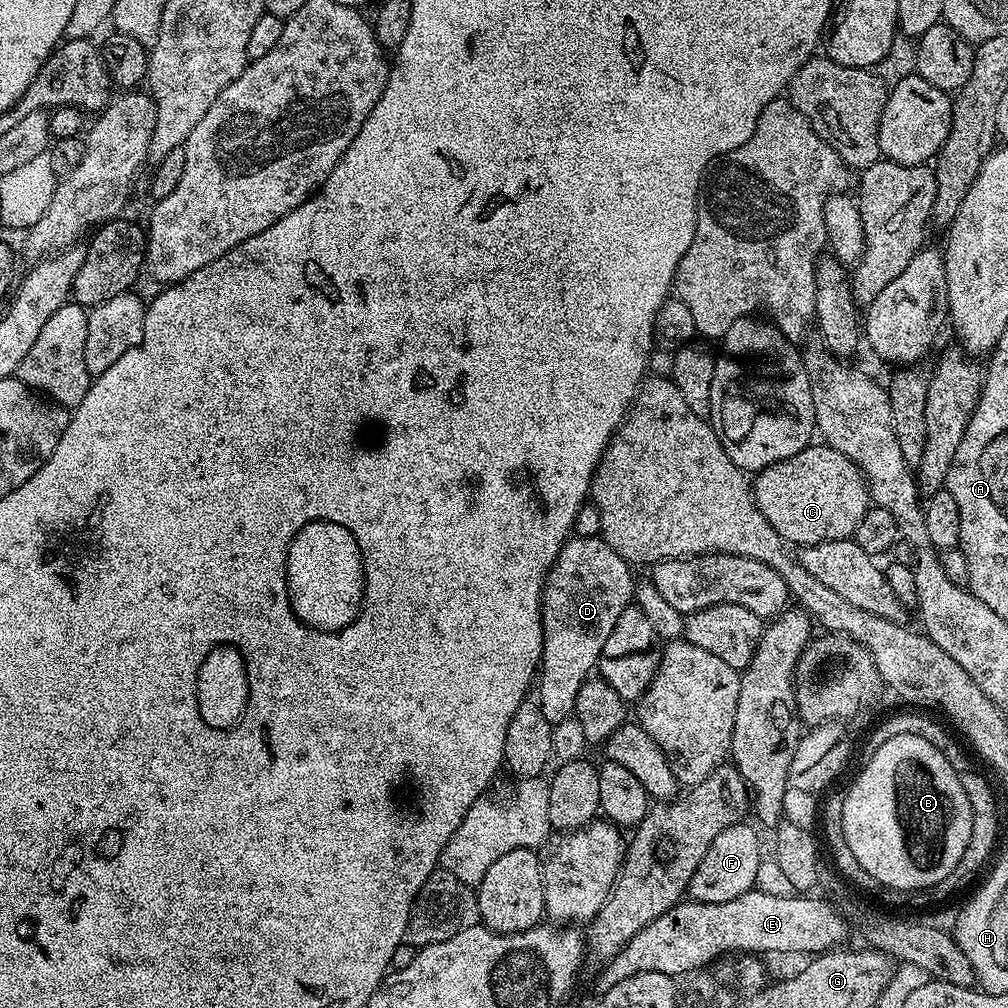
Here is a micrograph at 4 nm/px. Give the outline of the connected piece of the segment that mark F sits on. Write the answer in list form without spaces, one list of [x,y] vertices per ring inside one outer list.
[[[741,822],[722,830],[714,842],[710,842],[710,850],[706,850],[706,858],[698,862],[698,870],[694,870],[694,878],[690,878],[687,895],[703,904],[714,902],[730,902],[730,898],[738,898],[738,894],[746,894],[756,887],[755,879],[762,859],[760,853],[760,836],[748,825]]]

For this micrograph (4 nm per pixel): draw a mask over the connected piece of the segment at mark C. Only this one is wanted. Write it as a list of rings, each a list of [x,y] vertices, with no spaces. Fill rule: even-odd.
[[[813,442],[798,454],[755,473],[751,490],[758,510],[766,514],[766,522],[792,546],[855,537],[858,522],[870,507],[868,486],[860,467],[823,442]]]

